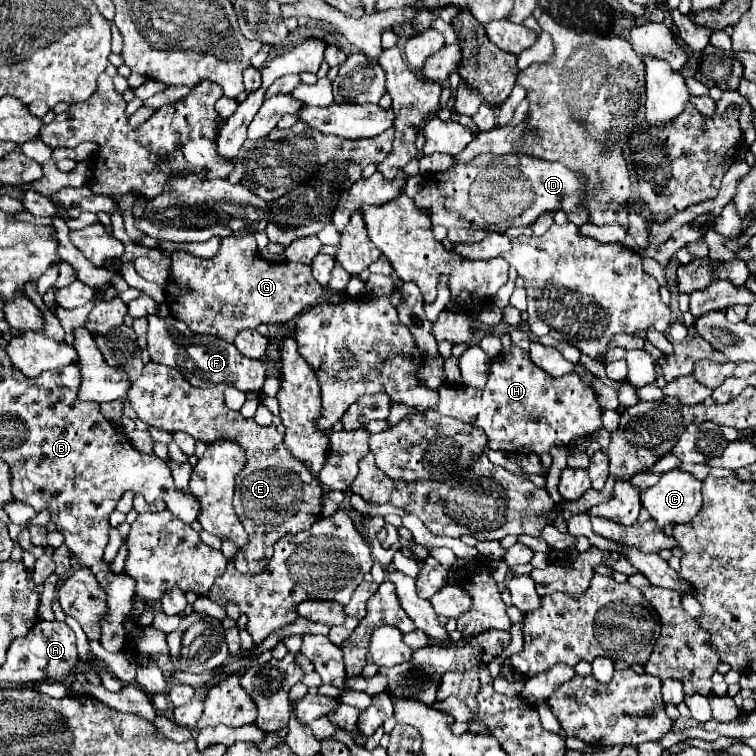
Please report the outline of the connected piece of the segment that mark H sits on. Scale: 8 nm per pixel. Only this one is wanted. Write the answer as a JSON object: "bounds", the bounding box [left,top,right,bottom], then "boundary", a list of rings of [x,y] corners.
{"bounds":[436,346,602,454],"boundary":[[[512,346],[510,354],[500,354],[498,358],[494,358],[494,370],[488,376],[488,384],[484,390],[468,386],[454,388],[444,384],[438,392],[440,392],[440,404],[436,410],[444,416],[452,416],[466,424],[482,428],[488,434],[488,448],[492,450],[502,450],[512,454],[528,454],[528,452],[542,454],[550,452],[550,448],[554,446],[568,446],[574,438],[590,436],[602,428],[602,410],[598,406],[596,394],[590,384],[584,384],[584,380],[576,372],[570,372],[562,378],[552,378],[538,366],[532,366],[528,354],[524,354],[516,346]]]}

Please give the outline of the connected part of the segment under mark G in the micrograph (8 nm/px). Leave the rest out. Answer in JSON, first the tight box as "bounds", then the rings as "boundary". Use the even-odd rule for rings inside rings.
{"bounds":[166,234,324,342],"boundary":[[[252,234],[237,238],[229,236],[220,242],[220,252],[214,258],[198,258],[184,248],[172,250],[172,270],[166,286],[166,304],[174,318],[182,320],[194,334],[210,334],[226,342],[234,342],[236,334],[242,330],[254,330],[258,324],[288,322],[298,316],[306,306],[314,306],[324,298],[324,288],[314,280],[310,266],[306,264],[274,264],[258,256],[258,247]]]}

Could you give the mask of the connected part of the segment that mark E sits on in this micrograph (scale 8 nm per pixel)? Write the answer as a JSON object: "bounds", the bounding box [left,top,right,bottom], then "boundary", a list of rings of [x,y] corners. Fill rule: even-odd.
{"bounds":[128,364,322,574],"boundary":[[[146,364],[142,376],[138,376],[128,392],[132,408],[138,418],[150,426],[168,432],[186,432],[204,444],[212,438],[228,438],[242,444],[246,450],[248,466],[236,478],[234,510],[248,532],[248,546],[238,548],[234,556],[234,568],[244,574],[260,574],[270,562],[270,550],[286,534],[298,534],[308,530],[322,516],[322,488],[282,444],[282,434],[274,424],[260,426],[254,418],[244,418],[240,412],[226,408],[222,390],[196,388],[180,372],[162,366]]]}

